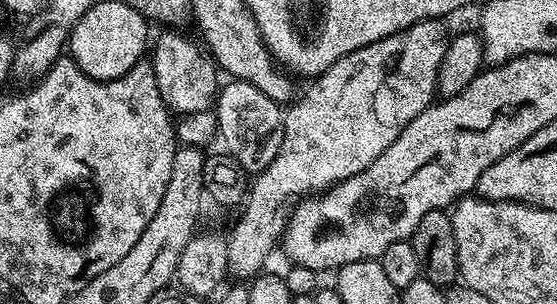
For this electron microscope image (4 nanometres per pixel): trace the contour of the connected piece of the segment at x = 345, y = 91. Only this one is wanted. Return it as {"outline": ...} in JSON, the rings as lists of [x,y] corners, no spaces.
{"outline":[[[443,20],[419,21],[414,23],[409,29],[398,31],[394,35],[390,35],[386,39],[378,39],[378,43],[370,43],[366,47],[362,47],[358,51],[354,51],[350,55],[346,55],[342,59],[338,59],[338,63],[331,65],[326,72],[321,73],[319,77],[311,82],[312,85],[305,91],[304,95],[299,97],[287,106],[284,114],[284,134],[282,135],[282,147],[278,147],[278,155],[274,159],[274,163],[270,163],[270,167],[266,167],[266,171],[255,174],[251,178],[250,188],[247,190],[246,200],[243,202],[242,208],[239,210],[240,218],[236,221],[236,226],[232,230],[227,230],[228,239],[228,272],[236,279],[251,279],[265,268],[264,260],[272,253],[272,248],[281,244],[284,236],[284,227],[288,224],[289,214],[280,210],[280,204],[283,201],[289,203],[295,202],[297,199],[311,197],[317,193],[323,193],[329,189],[331,185],[336,185],[339,181],[350,179],[354,175],[358,175],[358,171],[366,171],[366,167],[370,167],[370,163],[374,163],[374,159],[378,159],[378,155],[382,155],[382,151],[386,151],[386,147],[390,147],[390,143],[394,143],[394,139],[398,139],[398,135],[402,135],[402,131],[406,127],[406,123],[410,123],[410,119],[414,119],[421,111],[433,104],[434,98],[437,96],[436,80],[438,79],[439,68],[442,67],[443,56],[446,55],[448,43],[450,40],[450,32],[444,26]]]}

